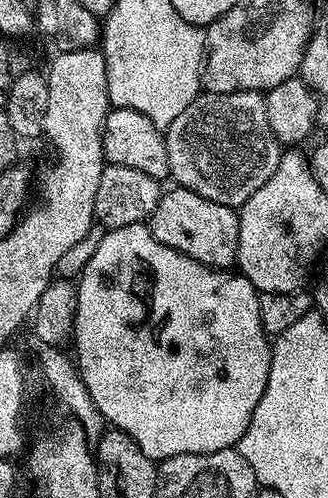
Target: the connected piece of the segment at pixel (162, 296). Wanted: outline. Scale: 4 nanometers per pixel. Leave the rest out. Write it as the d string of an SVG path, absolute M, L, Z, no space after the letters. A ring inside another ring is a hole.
M138 222L125 228L107 230L97 252L90 257L83 273L77 278L77 316L73 335L73 347L75 346L73 358L77 363L79 379L85 384L104 423L110 424L116 430L124 430L137 444L137 448L145 452L145 456L156 460L182 454L212 454L218 450L238 447L241 436L249 428L249 420L253 420L253 412L265 392L271 367L272 343L261 324L259 295L255 285L242 274L216 270L214 266L201 264L161 244L161 240L153 236L150 225Z

